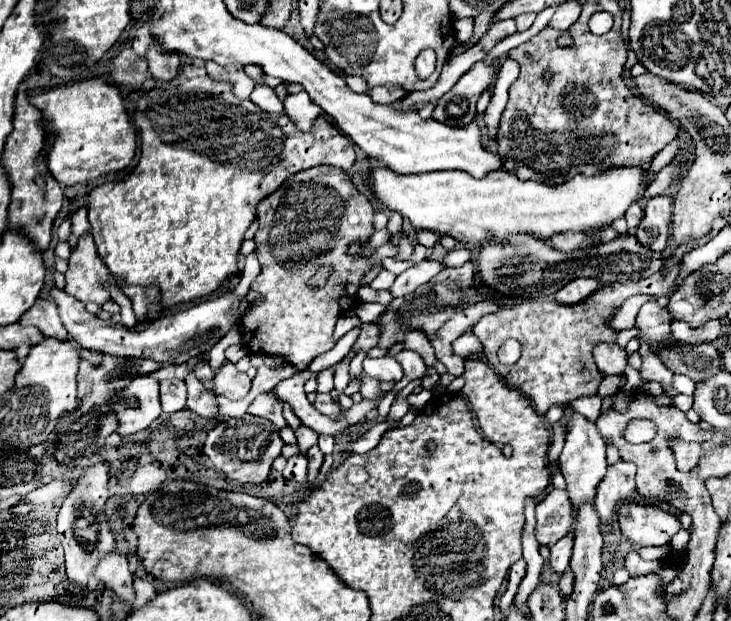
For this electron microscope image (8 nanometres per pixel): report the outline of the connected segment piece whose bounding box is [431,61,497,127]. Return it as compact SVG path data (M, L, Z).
M483 61L475 63L455 83L455 87L439 99L431 117L439 123L449 123L453 119L461 119L461 127L465 127L475 115L475 105L477 105L481 91L493 83L495 75L497 75L495 65L485 65Z

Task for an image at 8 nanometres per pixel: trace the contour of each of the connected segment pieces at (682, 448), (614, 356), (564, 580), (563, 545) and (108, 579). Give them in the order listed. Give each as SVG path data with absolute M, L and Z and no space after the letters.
M671 441L671 449L677 461L679 471L691 471L697 465L699 457L703 457L705 451L709 451L709 441L705 443L689 443L689 441Z
M599 343L593 359L603 375L620 375L627 366L627 353L617 343Z
M567 569L559 579L559 587L561 587L563 597L569 597L573 593L573 583L575 583L575 575L571 573L571 569Z
M573 535L563 537L561 541L557 541L557 543L551 547L551 559L549 559L549 565L553 567L555 573L561 575L561 573L569 567L571 549L573 549Z
M111 551L99 559L99 565L95 569L95 575L105 581L105 587L115 593L125 603L135 601L133 591L133 573L127 565L127 555L119 551Z

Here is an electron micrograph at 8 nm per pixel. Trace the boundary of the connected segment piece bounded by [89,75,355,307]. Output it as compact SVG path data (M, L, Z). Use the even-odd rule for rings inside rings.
M207 75L201 77L201 87L203 89L199 93L177 87L175 83L167 83L167 85L169 87L165 91L159 89L159 91L155 91L155 95L145 95L145 97L149 97L149 101L153 101L151 107L147 111L137 111L135 113L135 125L141 133L141 159L139 159L135 171L125 181L105 183L105 185L93 189L91 195L89 195L91 235L95 239L97 253L103 259L103 263L107 265L109 273L123 279L127 285L141 285L141 287L143 285L145 287L157 285L161 289L161 305L163 307L171 307L171 305L179 305L179 303L187 303L187 301L211 295L221 287L221 283L225 279L229 279L237 273L237 253L239 253L241 243L243 243L243 233L247 231L247 227L255 219L255 205L261 199L265 199L267 195L271 195L289 175L293 175L297 171L303 171L303 169L309 169L309 167L315 167L315 165L333 165L333 167L339 167L343 171L349 171L355 163L353 143L349 143L349 139L343 133L339 133L339 129L335 125L331 125L325 117L317 117L313 127L303 133L295 127L295 123L285 113L281 113L279 119L267 119L267 113L261 111L249 99L239 101L233 95L229 83L211 81Z

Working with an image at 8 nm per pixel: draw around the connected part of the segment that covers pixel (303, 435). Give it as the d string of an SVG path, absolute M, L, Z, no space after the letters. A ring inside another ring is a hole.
M301 425L301 427L295 431L295 435L297 435L297 445L299 445L299 449L301 449L303 455L307 453L307 449L309 449L311 445L317 443L317 433L311 431L311 429L307 429L305 425Z

